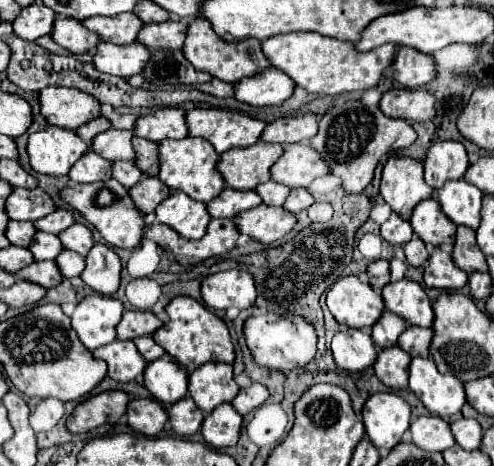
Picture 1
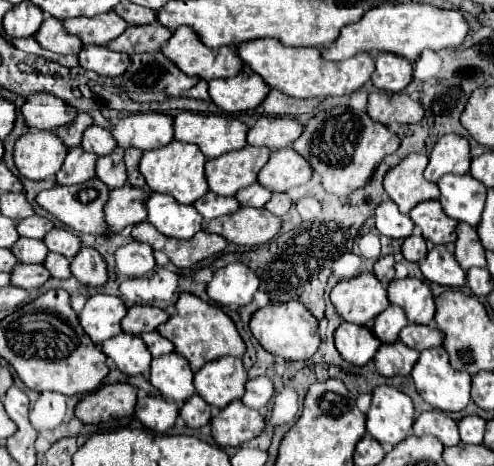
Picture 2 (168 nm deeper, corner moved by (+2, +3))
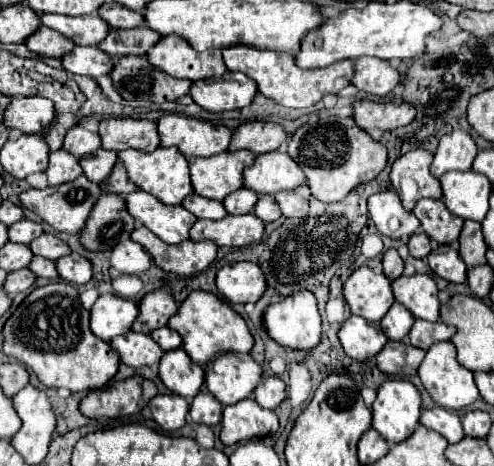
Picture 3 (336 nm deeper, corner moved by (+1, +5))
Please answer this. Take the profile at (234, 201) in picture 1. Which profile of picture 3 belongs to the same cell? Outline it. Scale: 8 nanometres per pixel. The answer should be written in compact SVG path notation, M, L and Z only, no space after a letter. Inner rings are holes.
M189 195L183 199L181 203L187 211L191 211L197 219L223 219L227 215L227 211L223 209L223 203L221 201L211 201L211 199L205 199L205 197L199 197L199 195Z

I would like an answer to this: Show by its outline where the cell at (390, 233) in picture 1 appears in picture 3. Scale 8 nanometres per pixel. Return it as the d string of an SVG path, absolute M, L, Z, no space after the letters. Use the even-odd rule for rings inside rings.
M393 189L371 195L367 203L375 227L389 239L407 239L421 225L413 213L403 209L399 195Z

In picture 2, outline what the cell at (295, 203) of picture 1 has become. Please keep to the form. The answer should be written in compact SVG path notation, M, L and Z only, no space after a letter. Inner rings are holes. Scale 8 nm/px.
M274 193L270 203L266 203L266 209L270 209L270 213L282 217L288 213L288 209L292 207L292 199L288 193Z

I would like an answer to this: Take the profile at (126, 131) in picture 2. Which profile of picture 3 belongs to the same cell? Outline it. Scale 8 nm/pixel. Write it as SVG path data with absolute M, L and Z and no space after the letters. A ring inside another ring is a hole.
M111 117L99 123L101 147L111 151L123 149L139 149L151 153L159 147L157 125L147 119L131 119L131 117Z

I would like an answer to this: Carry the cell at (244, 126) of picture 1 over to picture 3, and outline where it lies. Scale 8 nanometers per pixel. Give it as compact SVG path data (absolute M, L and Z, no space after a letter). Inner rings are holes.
M175 113L159 117L157 131L161 147L177 147L187 159L223 153L231 143L231 131L227 127Z

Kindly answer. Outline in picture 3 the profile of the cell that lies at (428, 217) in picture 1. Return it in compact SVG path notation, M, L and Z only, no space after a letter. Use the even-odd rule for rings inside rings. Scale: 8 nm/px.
M421 199L415 209L415 217L421 221L423 231L437 243L453 243L459 239L463 219L447 211L441 199Z

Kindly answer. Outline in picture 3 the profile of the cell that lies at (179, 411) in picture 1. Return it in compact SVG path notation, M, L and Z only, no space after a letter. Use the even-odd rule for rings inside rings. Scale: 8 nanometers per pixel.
M201 391L193 403L191 403L191 419L195 423L203 423L203 425L209 425L209 427L215 427L219 421L221 421L221 411L223 411L223 405L219 405L219 401L207 393L207 391Z

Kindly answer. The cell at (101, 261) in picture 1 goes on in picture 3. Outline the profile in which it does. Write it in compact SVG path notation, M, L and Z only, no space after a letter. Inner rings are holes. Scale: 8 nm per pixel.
M69 253L69 255L59 257L55 261L55 267L57 267L57 273L61 279L75 283L75 285L83 285L91 279L91 263L77 253Z

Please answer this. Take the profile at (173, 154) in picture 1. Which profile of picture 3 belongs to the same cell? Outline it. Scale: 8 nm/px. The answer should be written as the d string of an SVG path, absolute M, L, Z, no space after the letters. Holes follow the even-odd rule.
M157 147L151 153L135 153L135 149L125 149L117 153L117 159L125 165L129 181L133 181L141 191L151 193L165 205L179 205L183 197L191 195L191 179L187 173L187 159L175 147Z

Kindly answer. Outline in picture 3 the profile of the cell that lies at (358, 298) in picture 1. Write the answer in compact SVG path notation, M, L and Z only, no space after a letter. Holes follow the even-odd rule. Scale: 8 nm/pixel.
M371 267L355 269L343 285L343 295L353 315L367 317L367 321L375 323L379 323L395 303L391 281Z

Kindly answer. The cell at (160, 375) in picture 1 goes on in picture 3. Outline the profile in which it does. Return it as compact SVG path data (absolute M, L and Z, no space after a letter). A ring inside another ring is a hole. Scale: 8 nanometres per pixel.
M181 347L173 351L165 351L159 363L159 377L167 389L175 391L185 399L193 399L203 383L205 383L205 369L203 365L195 363Z

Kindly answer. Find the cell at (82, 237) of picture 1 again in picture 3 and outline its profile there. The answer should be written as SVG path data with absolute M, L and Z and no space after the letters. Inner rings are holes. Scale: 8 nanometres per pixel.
M43 233L41 237L37 237L35 241L31 241L29 243L29 249L31 249L31 253L33 255L39 255L39 257L45 257L45 259L57 259L57 257L63 257L63 255L55 255L55 253L71 253L69 251L69 247L63 243L63 241L59 241L57 237L53 237L53 235L49 235L49 233Z

